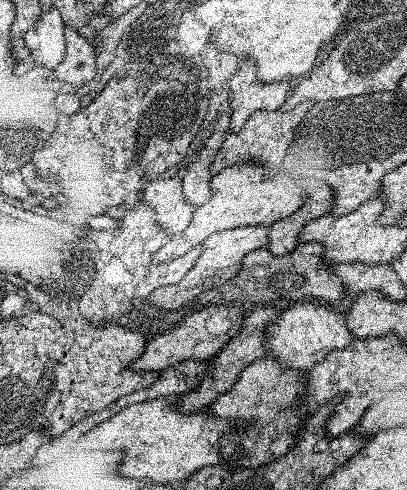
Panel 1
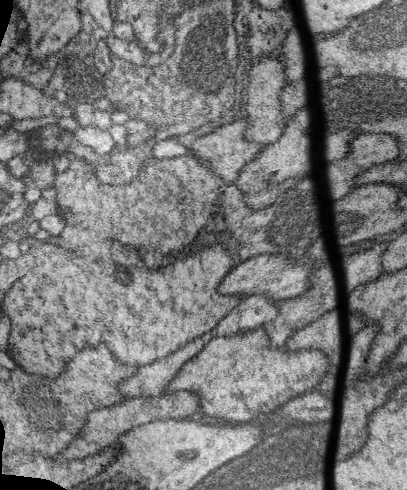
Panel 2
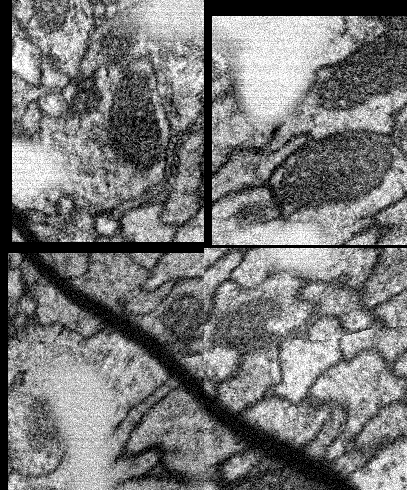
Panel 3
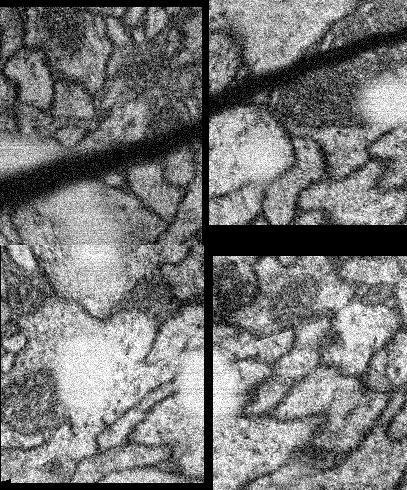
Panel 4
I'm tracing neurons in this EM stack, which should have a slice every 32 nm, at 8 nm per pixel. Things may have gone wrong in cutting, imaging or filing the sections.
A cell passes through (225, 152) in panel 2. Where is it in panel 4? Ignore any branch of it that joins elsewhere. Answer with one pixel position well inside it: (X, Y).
(147, 182)

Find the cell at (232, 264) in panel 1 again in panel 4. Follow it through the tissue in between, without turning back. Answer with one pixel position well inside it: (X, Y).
(230, 279)

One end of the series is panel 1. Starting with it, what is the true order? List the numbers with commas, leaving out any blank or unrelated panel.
1, 4, 3, 2

